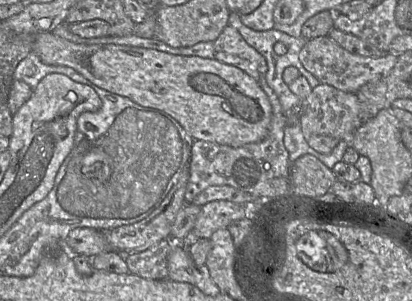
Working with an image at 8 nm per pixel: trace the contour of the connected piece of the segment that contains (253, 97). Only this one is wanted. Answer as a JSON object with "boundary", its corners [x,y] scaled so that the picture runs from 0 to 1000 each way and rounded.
{"boundary":[[[104,106],[83,120],[78,173],[114,216],[177,226],[233,286],[313,326],[323,339],[386,362],[422,399],[471,462],[561,488],[583,488],[636,468],[653,439],[660,355],[629,276],[585,229],[539,209],[522,193],[437,186],[374,163],[279,146],[187,146]]]}

